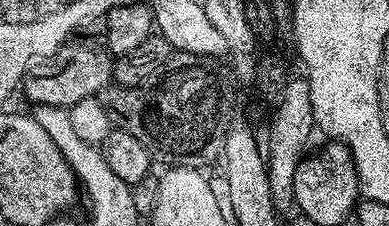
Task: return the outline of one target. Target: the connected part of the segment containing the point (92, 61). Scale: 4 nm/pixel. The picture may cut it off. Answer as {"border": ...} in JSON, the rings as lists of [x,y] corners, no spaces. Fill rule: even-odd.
{"border":[[[76,42],[62,44],[55,54],[36,61],[26,70],[19,88],[30,100],[30,105],[47,104],[70,109],[75,102],[83,102],[83,98],[96,96],[113,80],[114,57],[101,48],[88,48]]]}

